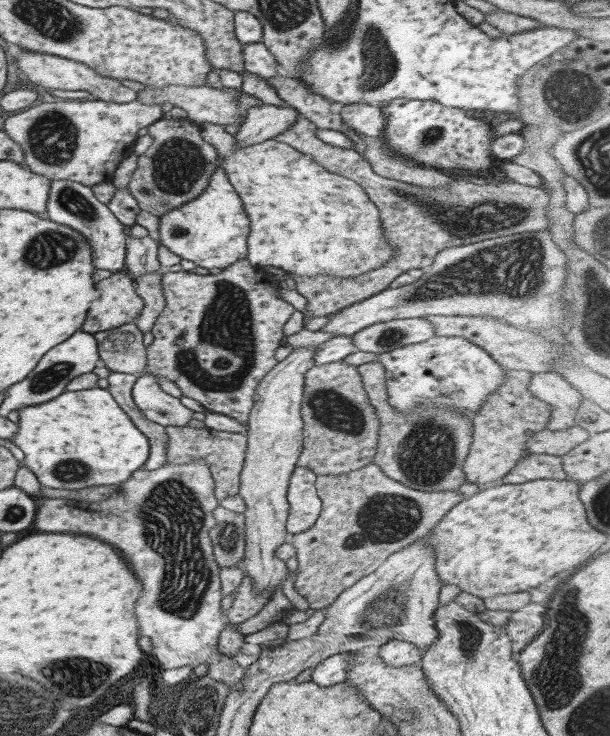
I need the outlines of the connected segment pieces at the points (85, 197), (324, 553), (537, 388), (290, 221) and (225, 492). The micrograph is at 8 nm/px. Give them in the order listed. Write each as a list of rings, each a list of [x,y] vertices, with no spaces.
[[[54,179],[46,203],[48,218],[82,233],[92,247],[94,267],[112,272],[119,271],[125,263],[127,228],[114,216],[107,204],[100,202],[90,187],[66,179]]]
[[[375,463],[340,475],[317,475],[315,487],[322,501],[322,512],[306,532],[294,534],[292,544],[296,547],[298,560],[295,589],[307,599],[309,608],[322,610],[329,607],[354,583],[376,572],[394,552],[400,552],[402,547],[430,533],[444,514],[465,499],[456,489],[426,492],[408,488],[408,485],[386,476]]]
[[[556,371],[533,373],[529,390],[536,398],[552,405],[552,416],[546,428],[559,431],[570,429],[574,424],[576,408],[582,402],[582,396],[576,388],[572,388]]]
[[[204,122],[199,126],[201,128],[200,135],[204,138],[204,141],[208,142],[208,144],[212,144],[212,146],[216,148],[222,162],[222,168],[224,168],[224,172],[226,172],[230,184],[232,184],[234,189],[236,189],[238,196],[242,199],[244,211],[246,211],[246,215],[248,215],[248,219],[250,219],[250,234],[248,234],[247,240],[247,259],[252,266],[258,268],[265,266],[282,268],[284,272],[288,272],[294,279],[308,279],[311,276],[316,275],[336,276],[337,279],[352,279],[355,276],[362,276],[363,274],[366,274],[366,272],[376,270],[376,268],[382,268],[388,260],[392,260],[392,256],[394,256],[394,247],[392,247],[392,245],[388,243],[388,239],[384,237],[384,229],[382,229],[382,223],[380,223],[381,218],[378,207],[370,200],[370,197],[366,194],[364,188],[359,184],[356,184],[354,180],[328,172],[328,170],[323,166],[320,166],[312,156],[308,156],[280,141],[268,139],[261,143],[242,145],[242,147],[240,147],[240,145],[236,143],[235,135],[228,133],[222,125]]]
[[[188,425],[165,427],[166,433],[168,433],[166,463],[179,465],[204,460],[208,463],[208,468],[214,479],[214,494],[219,501],[239,494],[240,475],[244,468],[248,442],[246,434],[215,431],[207,427],[198,429]]]

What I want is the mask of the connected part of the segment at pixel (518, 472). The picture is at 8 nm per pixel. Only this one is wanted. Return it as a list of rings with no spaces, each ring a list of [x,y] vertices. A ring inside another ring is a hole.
[[[528,453],[502,478],[506,484],[520,484],[530,480],[567,478],[563,470],[562,456]]]

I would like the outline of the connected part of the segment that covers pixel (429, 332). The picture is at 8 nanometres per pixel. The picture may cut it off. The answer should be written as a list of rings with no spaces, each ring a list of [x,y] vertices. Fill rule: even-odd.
[[[424,317],[390,320],[368,326],[351,338],[357,351],[380,354],[437,337],[435,327]]]

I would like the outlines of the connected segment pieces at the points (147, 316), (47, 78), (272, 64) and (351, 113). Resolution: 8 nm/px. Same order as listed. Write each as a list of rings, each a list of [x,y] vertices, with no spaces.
[[[160,268],[144,273],[134,280],[136,293],[144,300],[141,316],[134,322],[142,333],[151,331],[160,312],[167,304],[162,293],[162,276],[166,271],[167,269]]]
[[[21,50],[16,60],[16,66],[21,76],[25,76],[26,79],[31,80],[34,84],[40,84],[45,89],[86,90],[86,92],[90,92],[90,94],[97,96],[100,100],[122,104],[137,100],[137,92],[122,85],[119,80],[100,76],[100,74],[86,66],[86,64],[76,62],[75,60],[68,60],[42,52]]]
[[[264,43],[244,44],[242,57],[244,57],[244,68],[247,72],[262,78],[274,78],[281,73],[284,74],[276,57],[270,53]]]
[[[352,103],[342,107],[341,119],[356,134],[380,137],[384,130],[385,115],[375,104]]]

